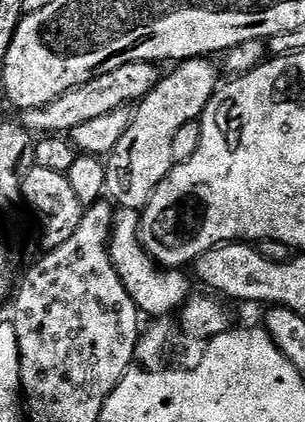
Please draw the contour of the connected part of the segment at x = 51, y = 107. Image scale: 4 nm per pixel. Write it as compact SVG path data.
M141 60L140 62L128 62L124 66L116 66L116 70L108 70L108 74L100 74L96 78L92 78L88 82L84 82L78 88L68 90L64 94L60 94L60 98L56 98L52 102L48 102L39 108L27 108L21 113L20 123L24 130L28 130L32 134L69 134L72 130L76 130L76 126L81 126L83 122L89 122L92 118L100 118L100 114L110 114L117 108L125 108L127 106L137 105L151 90L158 85L160 79L159 65L149 60Z

